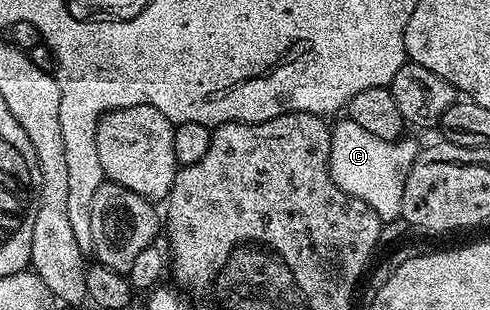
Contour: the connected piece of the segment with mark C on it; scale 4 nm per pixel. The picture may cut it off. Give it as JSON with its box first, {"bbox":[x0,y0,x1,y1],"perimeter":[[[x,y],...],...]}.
{"bbox":[328,118,418,221],"perimeter":[[[341,118],[331,125],[330,154],[328,155],[328,173],[334,183],[346,194],[366,202],[370,210],[380,217],[381,221],[401,219],[402,194],[404,183],[414,166],[418,147],[409,138],[383,140],[374,138],[367,130],[362,130],[358,122]]]}

